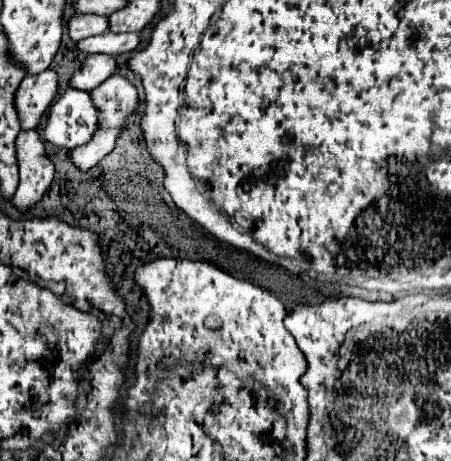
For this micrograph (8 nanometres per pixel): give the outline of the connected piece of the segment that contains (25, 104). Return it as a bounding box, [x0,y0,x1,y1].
[16,70,58,130]

